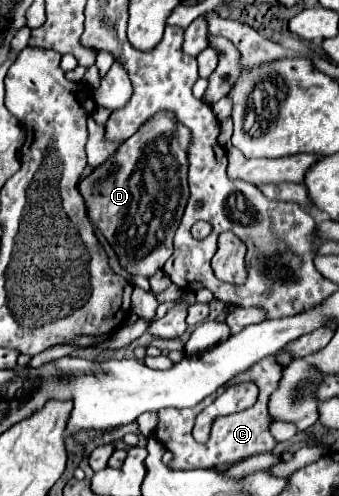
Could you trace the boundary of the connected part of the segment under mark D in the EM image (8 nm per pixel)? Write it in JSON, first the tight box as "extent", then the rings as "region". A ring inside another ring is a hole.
{"extent":[78,112,190,278],"region":[[[160,112],[154,118],[150,118],[134,136],[122,142],[116,154],[112,154],[112,158],[108,158],[106,164],[92,168],[92,172],[78,182],[78,190],[86,202],[86,212],[90,222],[106,236],[106,240],[118,254],[122,268],[130,274],[140,274],[150,278],[172,256],[172,238],[190,196],[186,180],[190,138],[190,130],[176,122],[172,114]]]}

